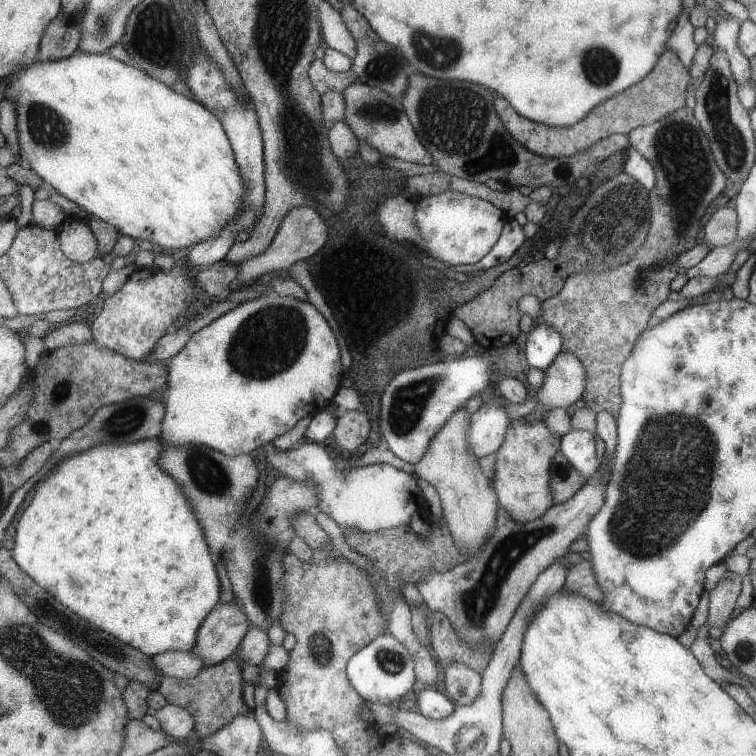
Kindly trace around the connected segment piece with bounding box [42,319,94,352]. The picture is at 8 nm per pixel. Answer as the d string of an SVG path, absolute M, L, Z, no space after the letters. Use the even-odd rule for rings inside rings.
M69 319L68 324L63 323L62 326L49 331L42 339L48 352L66 345L84 344L94 341L91 327L87 326L84 321L76 322L72 319Z

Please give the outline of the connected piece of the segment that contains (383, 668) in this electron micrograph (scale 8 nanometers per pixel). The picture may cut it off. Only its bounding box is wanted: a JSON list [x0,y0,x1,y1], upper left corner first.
[347,632,420,705]

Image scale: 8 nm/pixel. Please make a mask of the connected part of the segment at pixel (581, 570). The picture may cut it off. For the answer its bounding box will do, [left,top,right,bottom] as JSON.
[562,560,605,601]

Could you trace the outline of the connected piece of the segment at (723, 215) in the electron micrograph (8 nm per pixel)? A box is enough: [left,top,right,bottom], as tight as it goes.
[703,207,738,248]

